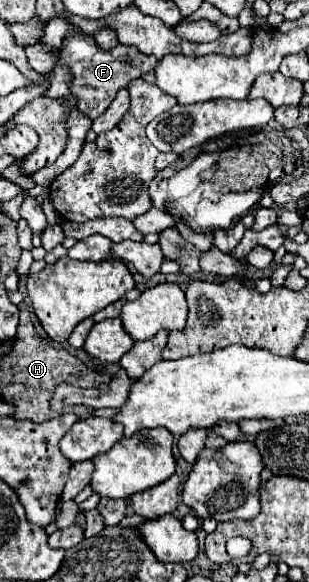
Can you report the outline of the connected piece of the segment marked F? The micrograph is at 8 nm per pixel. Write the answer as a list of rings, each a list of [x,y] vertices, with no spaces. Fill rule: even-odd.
[[[77,33],[77,35],[71,35],[65,39],[65,43],[61,47],[61,59],[57,65],[71,67],[71,71],[73,71],[71,93],[77,97],[77,107],[81,113],[95,119],[111,105],[111,101],[115,99],[119,89],[127,87],[129,81],[139,79],[143,73],[153,71],[157,65],[157,59],[147,57],[139,49],[127,47],[127,45],[117,45],[117,47],[105,51],[95,43],[95,39],[91,35]]]

